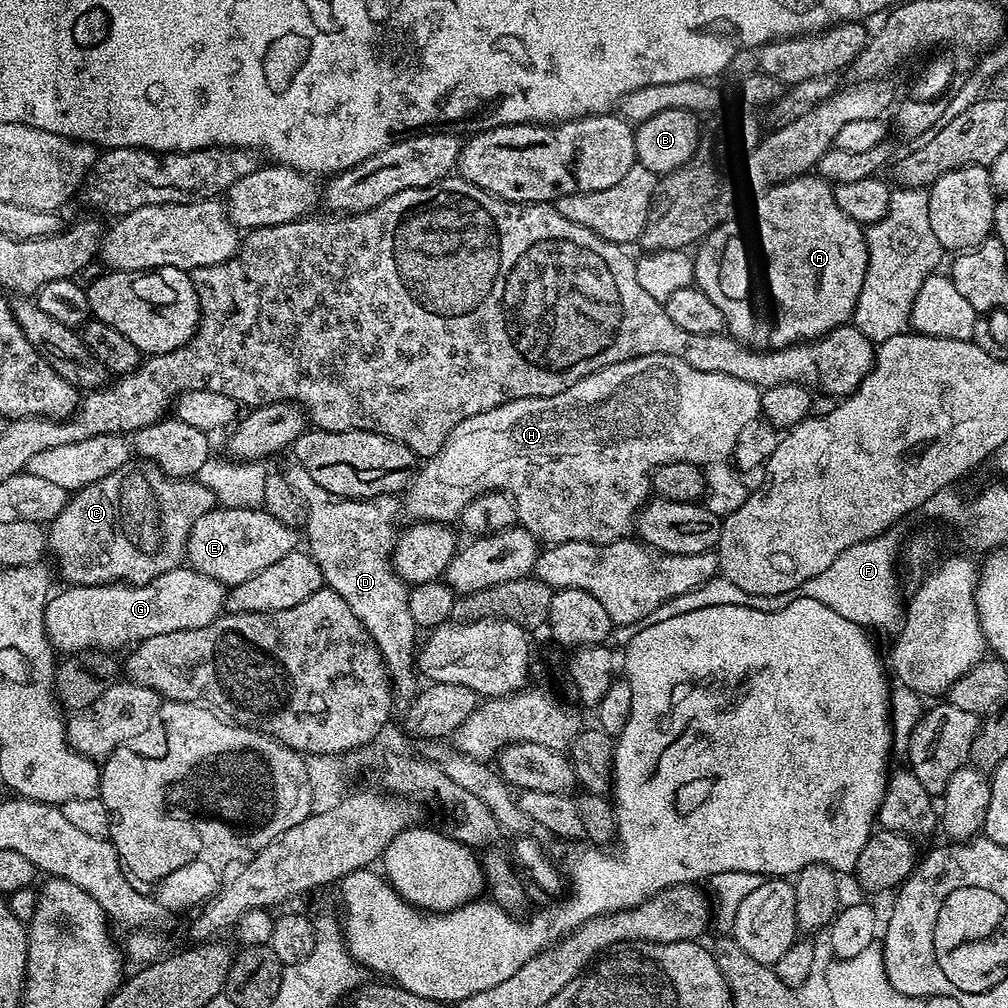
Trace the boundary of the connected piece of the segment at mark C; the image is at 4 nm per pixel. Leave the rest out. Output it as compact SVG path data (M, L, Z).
M132 458L129 459L127 464L118 466L118 470L114 470L114 474L106 474L106 478L102 478L90 486L71 493L68 505L64 507L62 514L58 514L58 518L51 521L50 527L47 529L48 547L51 555L56 555L56 560L60 563L60 572L68 579L67 583L69 585L114 584L117 582L123 582L125 584L148 584L151 580L157 580L162 574L181 567L182 561L185 559L188 551L188 535L190 534L190 530L198 522L198 518L202 518L202 514L206 514L211 508L217 507L217 504L216 495L205 484L201 484L199 479L189 478L187 480L177 480L174 476L167 476L157 464L152 464L148 460Z

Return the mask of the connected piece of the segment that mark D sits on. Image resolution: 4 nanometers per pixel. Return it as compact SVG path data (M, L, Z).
M292 464L290 466L291 467L289 469L285 469L284 475L286 476L288 483L290 483L290 486L293 486L294 490L298 491L298 494L302 495L302 498L306 502L307 506L307 522L304 525L304 531L306 531L309 540L309 546L307 545L309 555L314 557L315 561L318 562L319 569L322 570L325 585L338 593L342 600L346 602L347 606L350 607L350 610L354 611L354 616L358 618L364 626L366 626L367 632L370 634L373 642L375 642L375 644L378 646L379 652L383 656L384 664L387 666L388 678L392 686L393 705L397 711L407 711L407 708L413 702L413 698L415 698L419 692L420 682L418 682L416 678L416 676L418 677L418 672L416 669L416 649L418 646L418 640L416 644L416 635L418 635L418 629L416 627L416 623L414 622L414 618L411 617L410 613L408 592L409 585L404 583L404 580L397 575L395 565L391 560L393 554L395 553L396 541L400 532L400 527L398 528L398 518L400 516L400 512L402 516L401 501L399 504L399 497L393 493L369 497L368 499L336 495L331 493L330 490L325 490L322 486L318 485L318 482L314 481L314 478L307 473L304 467L297 464Z

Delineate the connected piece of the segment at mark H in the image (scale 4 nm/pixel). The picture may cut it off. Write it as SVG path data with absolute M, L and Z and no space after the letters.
M650 354L649 356L634 357L632 360L620 361L616 365L608 365L597 372L582 377L570 390L553 392L546 396L531 396L530 398L518 398L505 404L499 404L496 408L486 410L482 414L474 414L454 430L446 438L446 442L438 450L438 454L427 461L428 464L417 471L413 481L406 489L406 512L420 522L452 522L459 517L462 509L474 498L478 498L484 492L506 492L514 494L518 501L518 520L524 529L535 536L537 541L545 545L561 544L562 542L594 542L595 544L609 544L615 540L623 540L633 531L636 523L636 514L649 499L652 492L652 473L659 464L670 462L690 462L707 466L709 464L725 463L733 455L735 444L739 435L743 433L743 427L751 420L761 415L760 410L761 389L756 388L750 382L742 382L742 378L734 378L730 374L711 373L694 369L686 362L676 357L668 357L666 354Z

